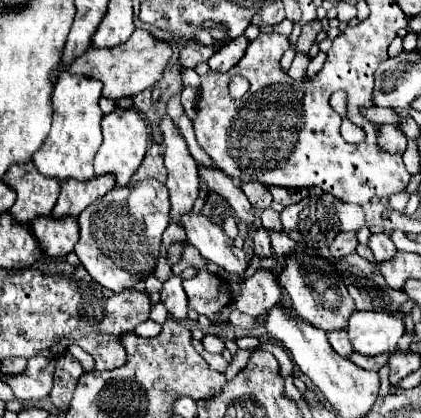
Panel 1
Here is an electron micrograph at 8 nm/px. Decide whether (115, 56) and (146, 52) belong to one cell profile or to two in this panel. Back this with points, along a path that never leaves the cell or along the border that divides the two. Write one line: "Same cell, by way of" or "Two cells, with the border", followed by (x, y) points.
Same cell, by way of (131, 58)

